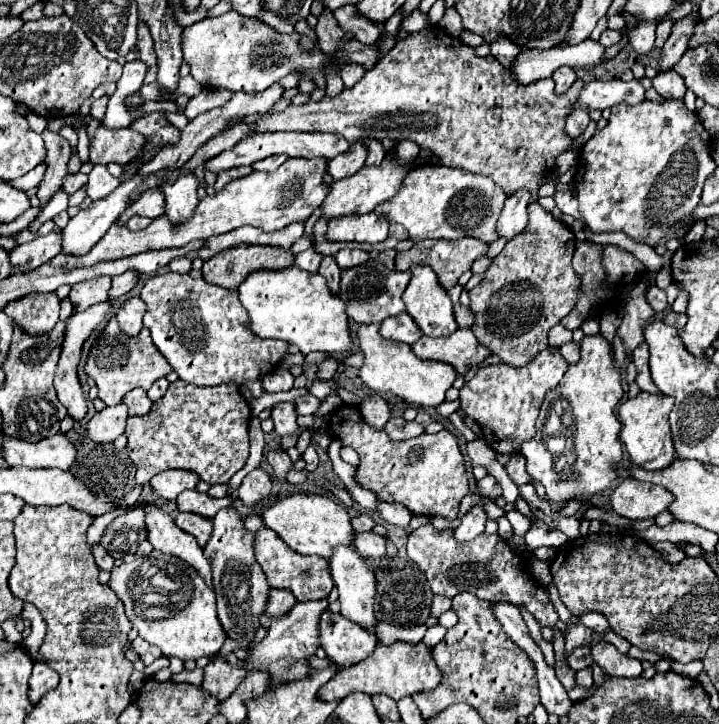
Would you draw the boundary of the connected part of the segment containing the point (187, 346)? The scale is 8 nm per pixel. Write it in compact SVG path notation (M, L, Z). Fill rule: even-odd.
M166 271L146 281L140 297L148 305L144 327L150 329L154 345L186 383L200 387L222 383L244 385L246 381L264 379L264 375L268 375L268 371L288 355L290 343L262 339L248 331L248 313L234 289L224 289L210 285L204 279Z

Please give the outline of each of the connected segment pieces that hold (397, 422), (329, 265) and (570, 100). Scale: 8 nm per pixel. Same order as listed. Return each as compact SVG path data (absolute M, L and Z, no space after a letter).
M400 417L400 419L390 419L384 425L384 431L388 433L388 437L392 441L404 441L404 439L412 439L412 437L418 437L420 433L424 433L424 427L418 425L416 421L404 421Z
M324 255L324 257L322 257L322 263L320 263L318 273L320 273L322 277L326 277L328 287L332 289L332 293L338 293L338 291L340 291L340 273L342 273L342 271L340 271L340 267L338 267L338 263L334 261L332 255Z
M424 29L418 33L408 33L406 39L398 41L378 65L354 85L354 89L344 89L340 97L306 103L300 107L288 107L282 113L250 115L244 123L254 125L254 131L318 131L318 133L338 133L348 143L362 139L410 139L420 145L420 149L432 151L438 161L452 169L462 169L474 175L488 175L506 195L514 195L518 189L528 189L532 193L532 203L538 199L538 187L548 171L554 171L556 157L572 151L576 139L564 131L564 119L574 107L580 91L584 87L582 79L576 79L564 95L556 95L552 79L540 79L530 85L520 85L506 75L496 59L476 57L474 49L460 45L460 39L452 39L438 29Z

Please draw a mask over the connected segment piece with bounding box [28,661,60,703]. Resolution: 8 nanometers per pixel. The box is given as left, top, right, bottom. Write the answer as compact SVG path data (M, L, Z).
M36 661L34 663L34 671L32 671L32 677L30 677L30 699L34 703L38 703L48 691L52 691L56 685L58 685L58 675L54 669L50 669L46 663L40 663Z

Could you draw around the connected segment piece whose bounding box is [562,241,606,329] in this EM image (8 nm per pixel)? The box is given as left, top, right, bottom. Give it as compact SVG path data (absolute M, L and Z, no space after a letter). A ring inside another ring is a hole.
M586 241L578 243L574 259L572 259L572 267L582 279L584 295L578 299L578 303L568 313L568 317L562 319L562 325L568 329L578 329L582 321L586 319L590 307L604 299L604 291L600 291L600 283L606 279L606 273L600 265L600 245L592 247Z

